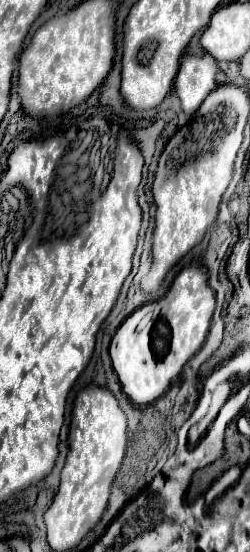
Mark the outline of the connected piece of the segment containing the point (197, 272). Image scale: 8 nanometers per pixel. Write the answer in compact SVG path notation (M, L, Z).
M199 263L183 267L159 301L133 311L115 331L109 355L123 391L133 403L149 405L159 399L181 373L183 365L201 349L215 309L215 291L207 279L207 267Z

